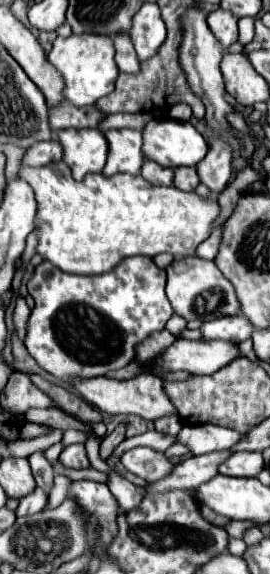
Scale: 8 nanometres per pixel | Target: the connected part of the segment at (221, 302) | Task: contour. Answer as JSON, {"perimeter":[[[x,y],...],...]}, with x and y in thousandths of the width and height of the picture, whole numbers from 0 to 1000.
{"perimeter":[[[726,446],[659,449],[615,467],[615,477],[622,477],[622,495],[615,495],[622,523],[644,544],[667,547],[674,554],[763,561],[822,551],[874,551],[896,544],[859,491],[830,484],[830,477],[800,467],[793,456],[748,453]]]}

